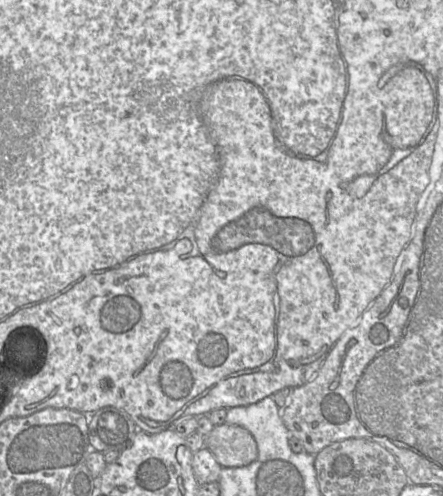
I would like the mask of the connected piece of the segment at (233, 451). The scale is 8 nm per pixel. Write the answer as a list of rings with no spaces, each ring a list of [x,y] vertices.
[[[227,423],[216,425],[204,437],[205,447],[222,467],[247,466],[258,456],[254,436],[242,426]]]

